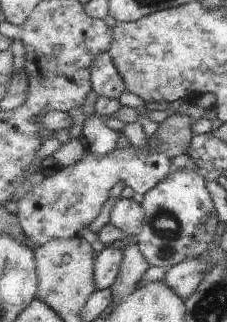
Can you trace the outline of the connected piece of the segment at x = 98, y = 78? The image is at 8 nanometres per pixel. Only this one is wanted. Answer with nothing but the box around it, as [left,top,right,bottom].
[93,53,129,99]

